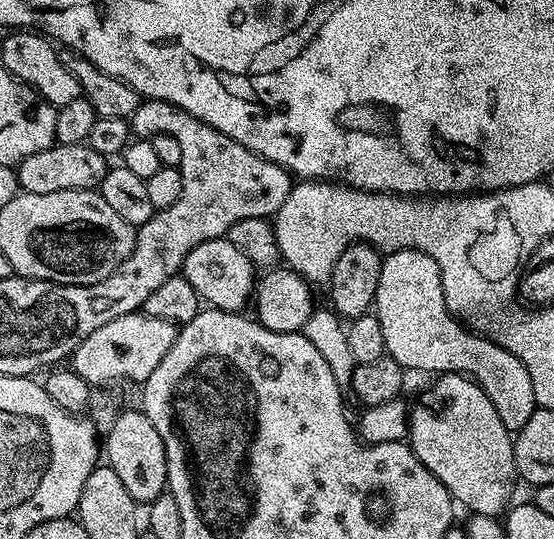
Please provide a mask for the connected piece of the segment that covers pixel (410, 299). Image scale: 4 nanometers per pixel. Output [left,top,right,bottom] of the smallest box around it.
[373,248,538,432]

